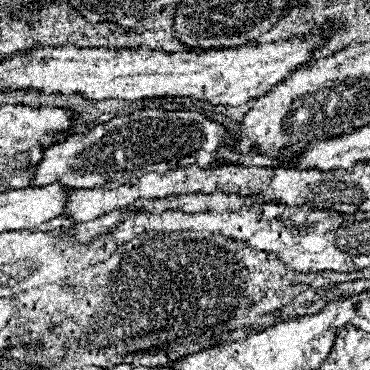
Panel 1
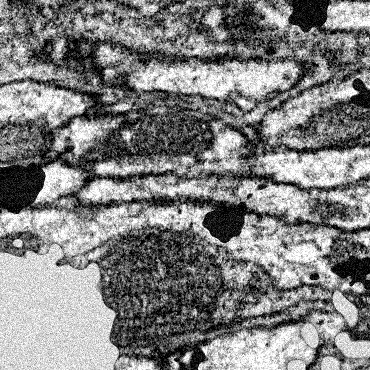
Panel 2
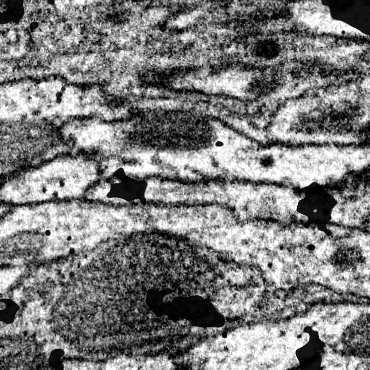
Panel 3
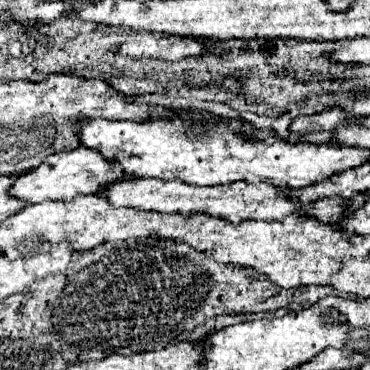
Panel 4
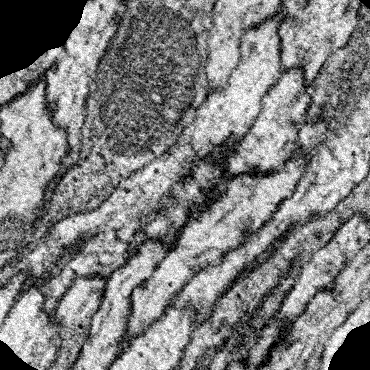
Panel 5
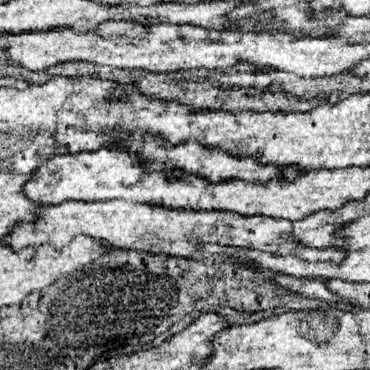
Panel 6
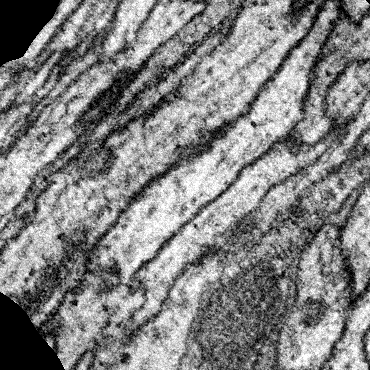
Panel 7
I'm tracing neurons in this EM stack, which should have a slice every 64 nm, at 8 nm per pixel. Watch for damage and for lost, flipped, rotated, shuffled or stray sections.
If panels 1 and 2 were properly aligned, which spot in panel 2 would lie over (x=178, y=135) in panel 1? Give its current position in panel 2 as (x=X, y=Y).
(x=184, y=134)

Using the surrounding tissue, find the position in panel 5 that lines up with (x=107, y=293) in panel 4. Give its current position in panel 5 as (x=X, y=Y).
(x=166, y=70)

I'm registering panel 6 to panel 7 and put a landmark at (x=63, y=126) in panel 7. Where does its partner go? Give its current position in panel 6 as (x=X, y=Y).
(x=128, y=49)

